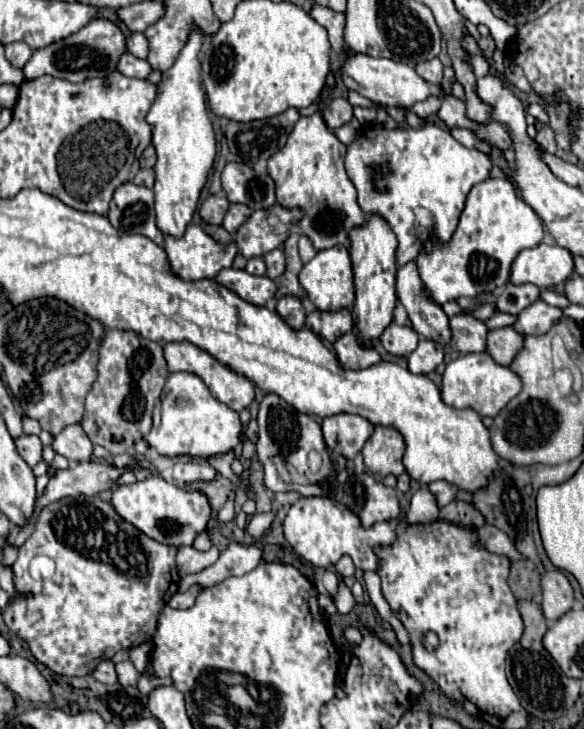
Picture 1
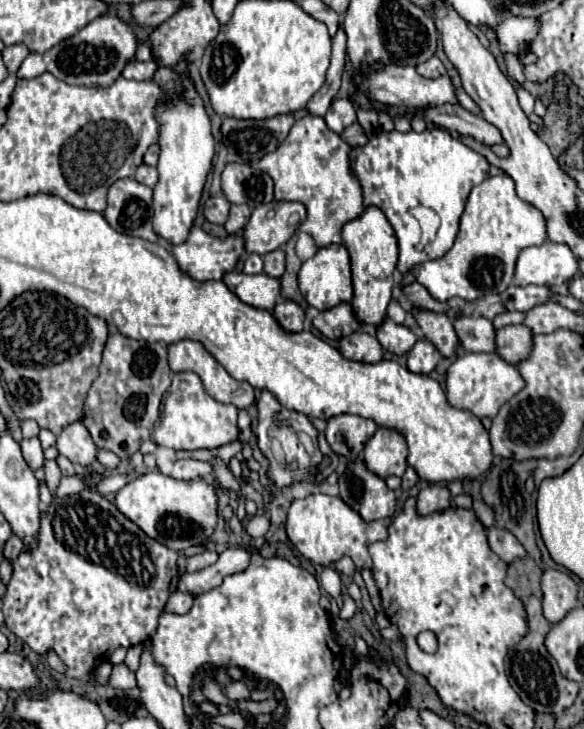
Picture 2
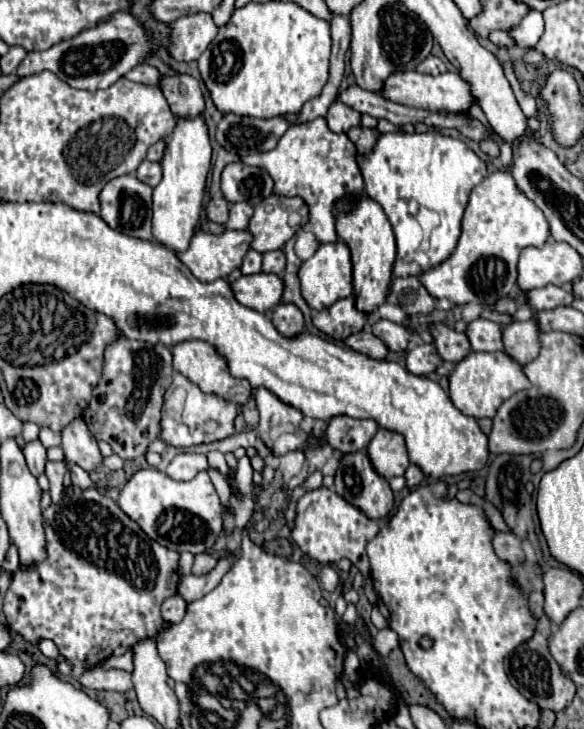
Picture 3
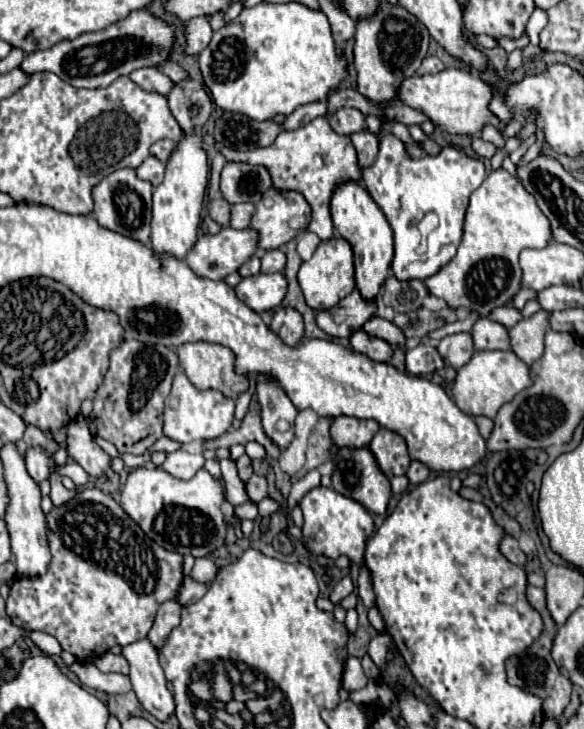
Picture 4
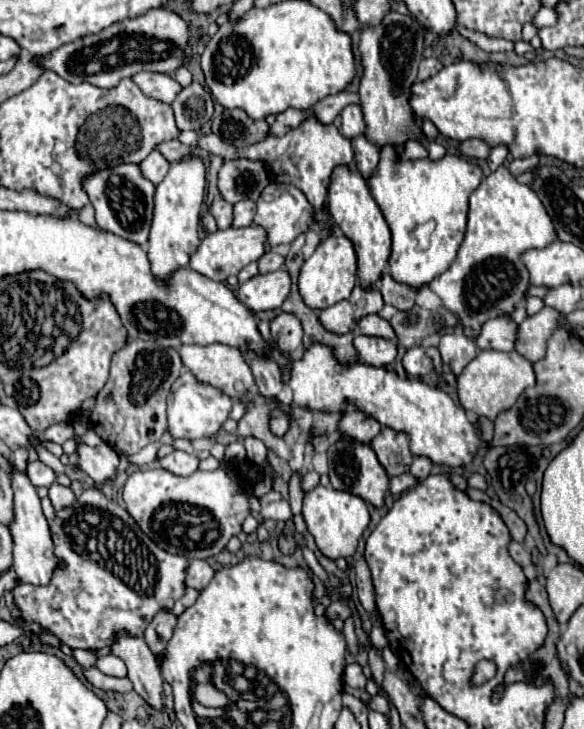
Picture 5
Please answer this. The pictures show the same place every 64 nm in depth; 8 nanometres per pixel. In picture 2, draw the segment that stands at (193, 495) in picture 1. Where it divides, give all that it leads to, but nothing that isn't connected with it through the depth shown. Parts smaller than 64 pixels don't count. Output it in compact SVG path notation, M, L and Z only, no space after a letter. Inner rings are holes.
M148 472L140 478L128 482L114 500L116 508L140 526L150 538L162 542L172 550L186 550L194 544L208 542L214 526L216 526L216 492L204 480L196 478L190 482L180 482L160 472Z

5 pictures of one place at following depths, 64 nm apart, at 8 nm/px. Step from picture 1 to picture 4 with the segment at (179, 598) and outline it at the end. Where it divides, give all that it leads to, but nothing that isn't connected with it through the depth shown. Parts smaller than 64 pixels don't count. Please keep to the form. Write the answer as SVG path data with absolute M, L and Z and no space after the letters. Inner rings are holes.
M168 600L168 602L160 604L160 610L156 614L156 624L152 626L152 632L148 634L150 642L156 648L160 648L164 644L168 632L180 624L180 614L182 614L182 606L178 604L178 600Z

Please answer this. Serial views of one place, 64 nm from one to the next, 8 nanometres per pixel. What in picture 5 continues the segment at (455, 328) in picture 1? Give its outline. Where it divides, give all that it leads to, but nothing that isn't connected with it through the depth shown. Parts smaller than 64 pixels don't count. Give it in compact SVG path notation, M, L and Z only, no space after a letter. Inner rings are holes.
M494 318L482 324L480 334L476 336L476 346L480 350L490 348L510 352L514 350L514 340L516 340L516 324L510 322L508 318Z

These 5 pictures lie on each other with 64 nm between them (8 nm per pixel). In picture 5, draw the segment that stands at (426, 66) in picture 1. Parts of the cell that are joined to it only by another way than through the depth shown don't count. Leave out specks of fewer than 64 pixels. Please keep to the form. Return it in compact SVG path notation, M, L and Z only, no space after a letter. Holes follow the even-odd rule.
M424 58L424 60L420 62L418 80L426 80L428 76L434 76L436 72L440 72L440 68L442 68L440 60L436 60L436 58Z

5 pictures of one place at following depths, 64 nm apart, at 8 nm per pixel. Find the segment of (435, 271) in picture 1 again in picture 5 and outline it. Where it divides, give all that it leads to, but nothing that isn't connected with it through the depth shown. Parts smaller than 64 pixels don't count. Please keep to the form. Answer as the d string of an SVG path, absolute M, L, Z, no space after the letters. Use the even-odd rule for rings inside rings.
M500 166L470 196L470 212L464 240L456 260L446 272L436 276L428 286L442 298L444 306L464 318L462 330L476 338L480 324L500 314L512 312L524 300L528 288L528 270L520 264L520 254L530 248L544 248L556 238L550 216L544 212L540 198Z

